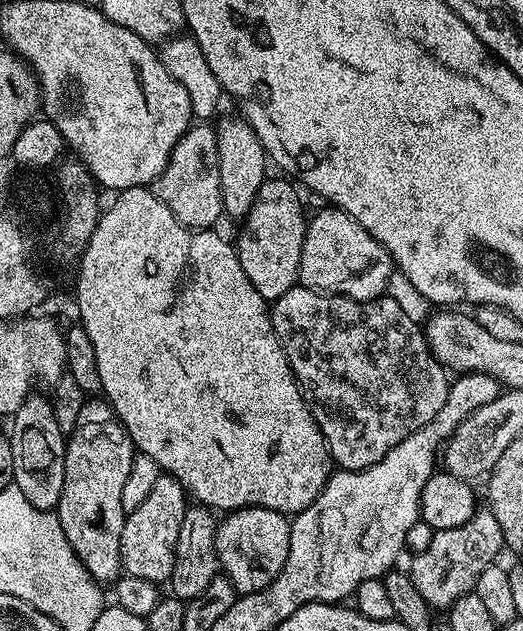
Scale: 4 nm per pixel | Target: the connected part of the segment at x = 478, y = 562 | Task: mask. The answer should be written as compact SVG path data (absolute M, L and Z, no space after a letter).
M477 509L474 510L473 516L465 525L459 525L455 529L434 531L430 545L423 552L412 556L413 564L408 564L407 570L411 581L415 581L415 589L419 589L419 593L423 593L430 608L448 609L451 605L455 605L455 601L459 601L459 597L470 594L476 588L479 573L483 573L483 569L491 566L496 560L493 558L503 551L504 547L505 538L499 529L499 521L495 521L495 513L491 513L487 509Z

